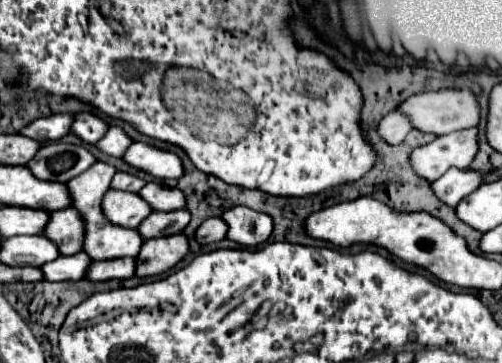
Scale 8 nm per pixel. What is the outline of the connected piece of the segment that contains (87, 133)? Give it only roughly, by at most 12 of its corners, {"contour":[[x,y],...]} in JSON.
{"contour":[[91,112],[77,114],[73,134],[99,142],[109,124]]}

